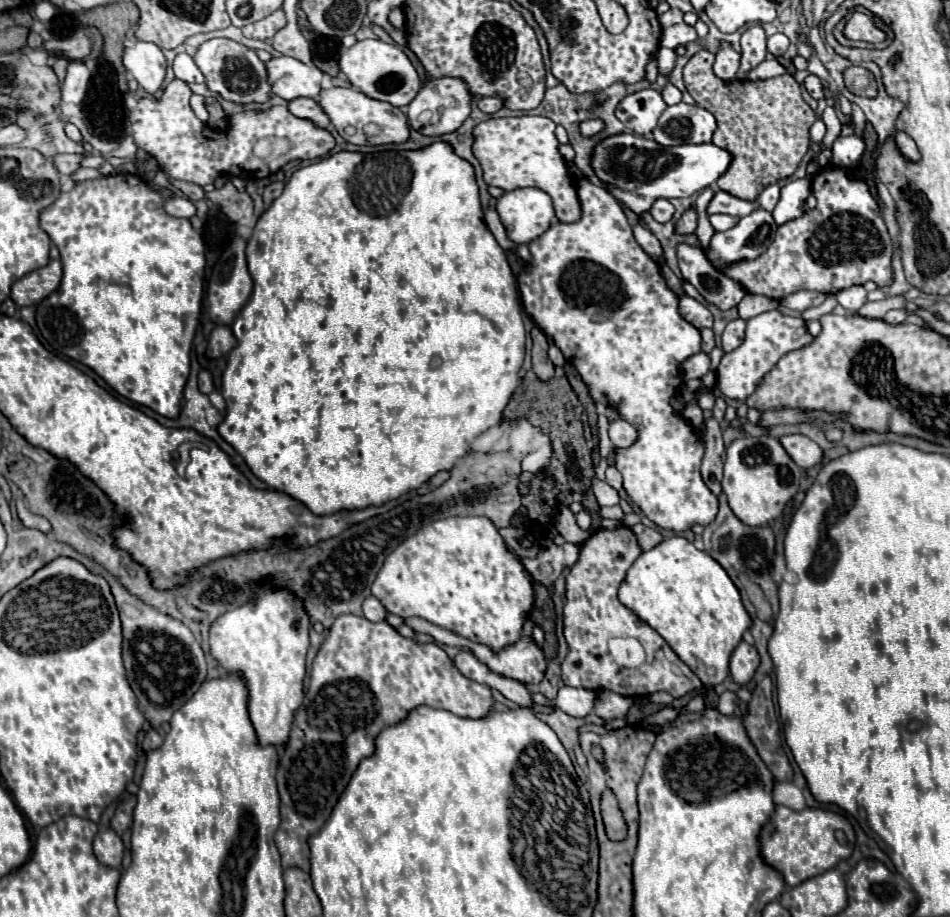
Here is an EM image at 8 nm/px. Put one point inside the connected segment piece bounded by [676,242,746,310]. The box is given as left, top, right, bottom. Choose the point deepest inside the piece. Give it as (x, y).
(717, 288)

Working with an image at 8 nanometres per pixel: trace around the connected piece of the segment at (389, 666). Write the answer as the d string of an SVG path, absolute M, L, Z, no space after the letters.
M352 614L338 616L312 664L310 686L306 690L302 708L296 710L296 716L292 720L290 738L280 760L282 766L276 774L282 802L282 822L276 830L274 840L282 856L282 868L302 868L304 872L310 870L310 834L316 834L324 826L360 760L374 754L374 738L384 728L398 724L412 708L422 704L444 708L466 718L482 718L492 710L492 702L494 700L490 688L462 676L446 656L446 652L436 644L418 644L412 638L404 638L388 622L374 624Z

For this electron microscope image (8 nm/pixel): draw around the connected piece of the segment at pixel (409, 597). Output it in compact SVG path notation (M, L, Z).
M450 516L450 520L434 520L434 524L422 526L410 540L404 540L390 556L386 556L372 584L372 594L390 614L400 618L424 618L472 642L486 644L494 652L500 652L522 638L522 624L534 606L534 590L524 576L524 566L506 550L498 528L488 518L480 516Z

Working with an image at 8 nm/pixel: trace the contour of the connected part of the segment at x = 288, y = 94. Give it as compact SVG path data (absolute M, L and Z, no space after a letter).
M274 56L264 64L272 94L284 100L294 100L300 96L318 98L324 74L316 66L302 64L300 60L288 56Z

